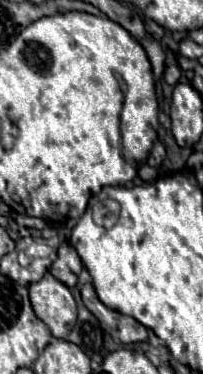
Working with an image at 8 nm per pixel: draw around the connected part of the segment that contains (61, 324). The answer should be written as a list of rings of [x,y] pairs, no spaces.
[[[47,271],[41,281],[29,285],[29,297],[35,315],[49,331],[59,339],[67,339],[77,323],[77,303],[71,291]]]

